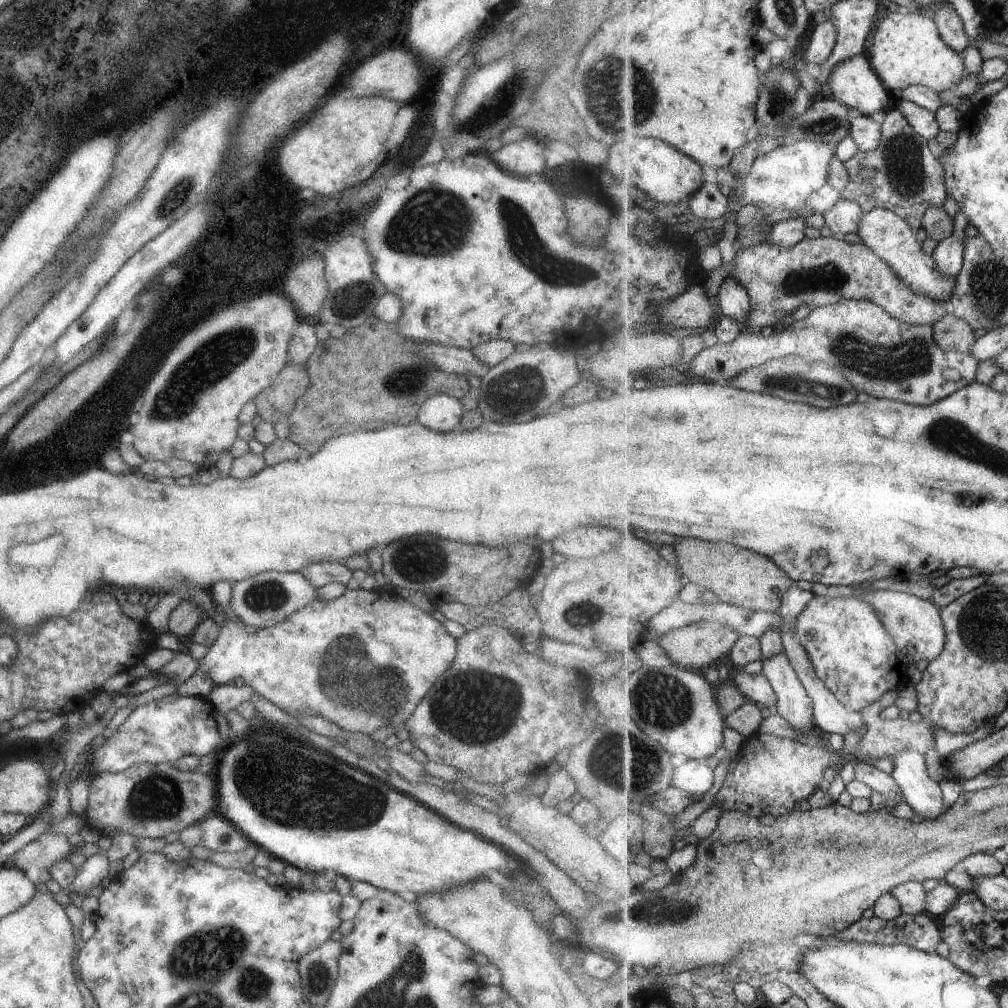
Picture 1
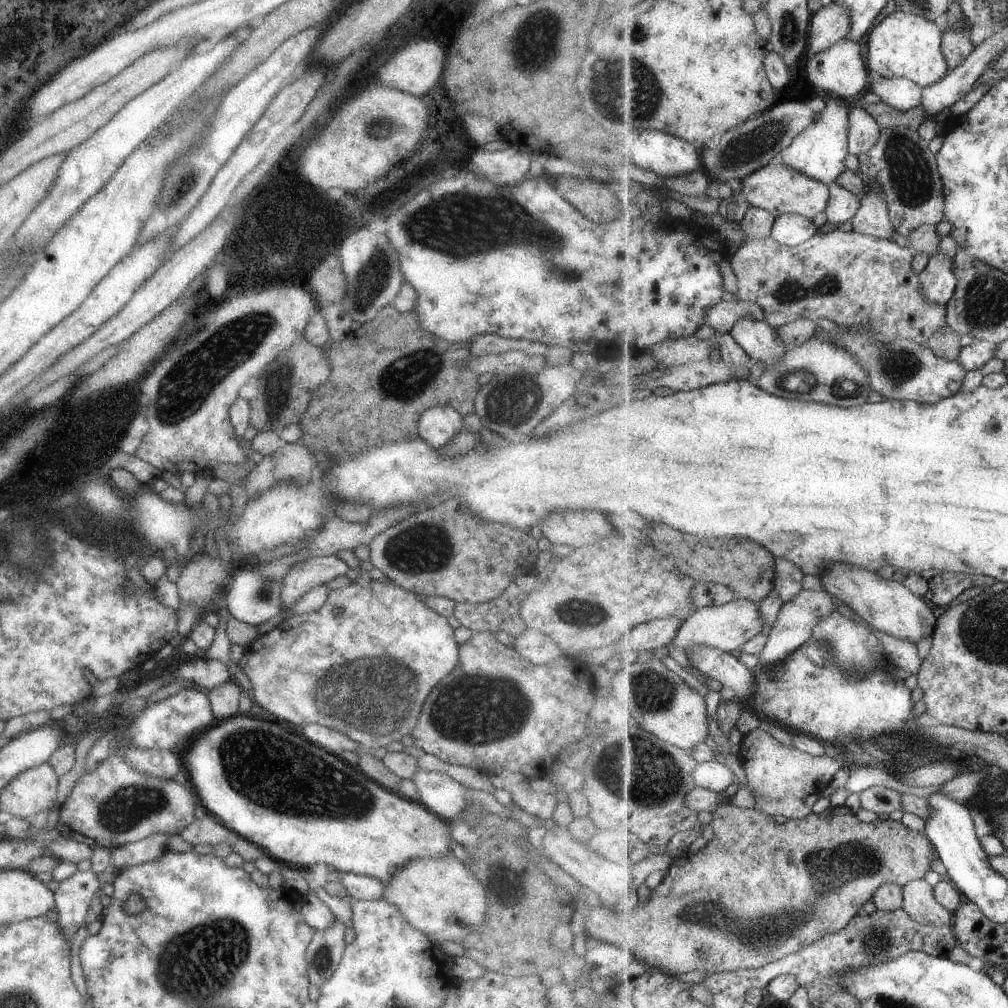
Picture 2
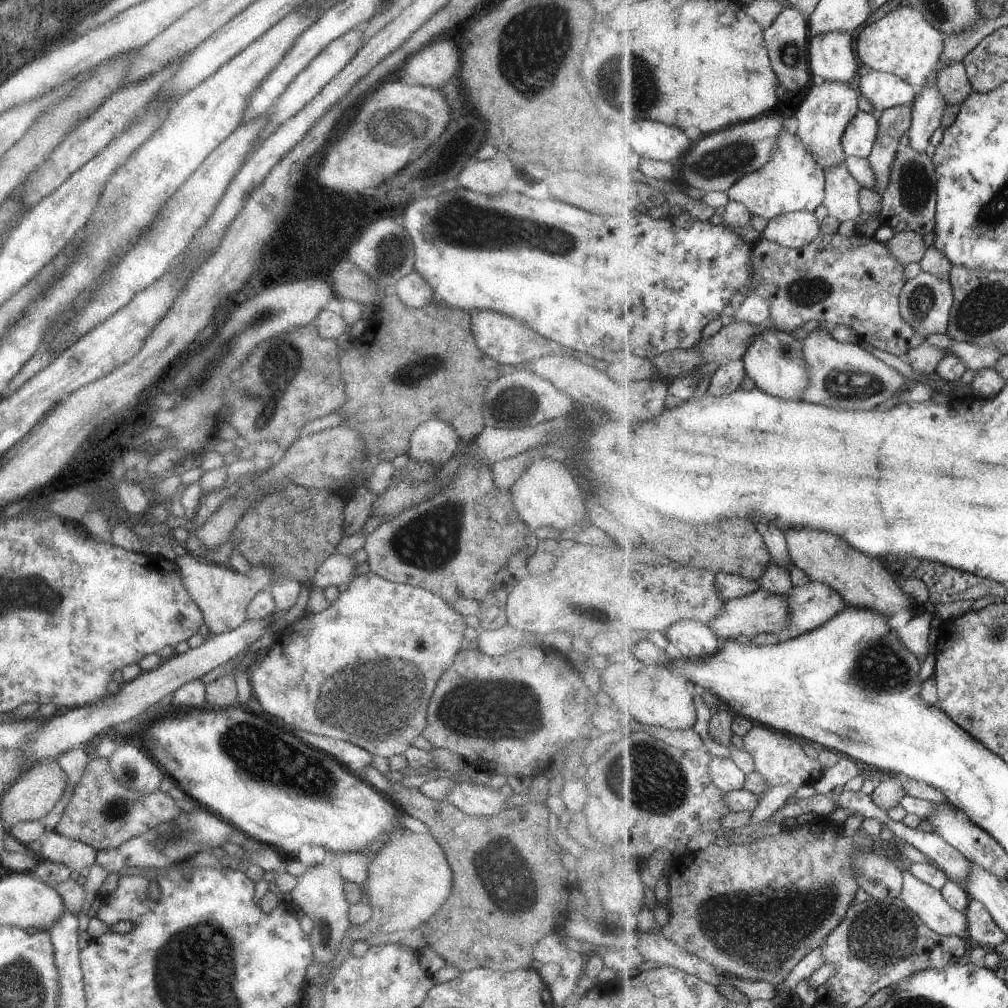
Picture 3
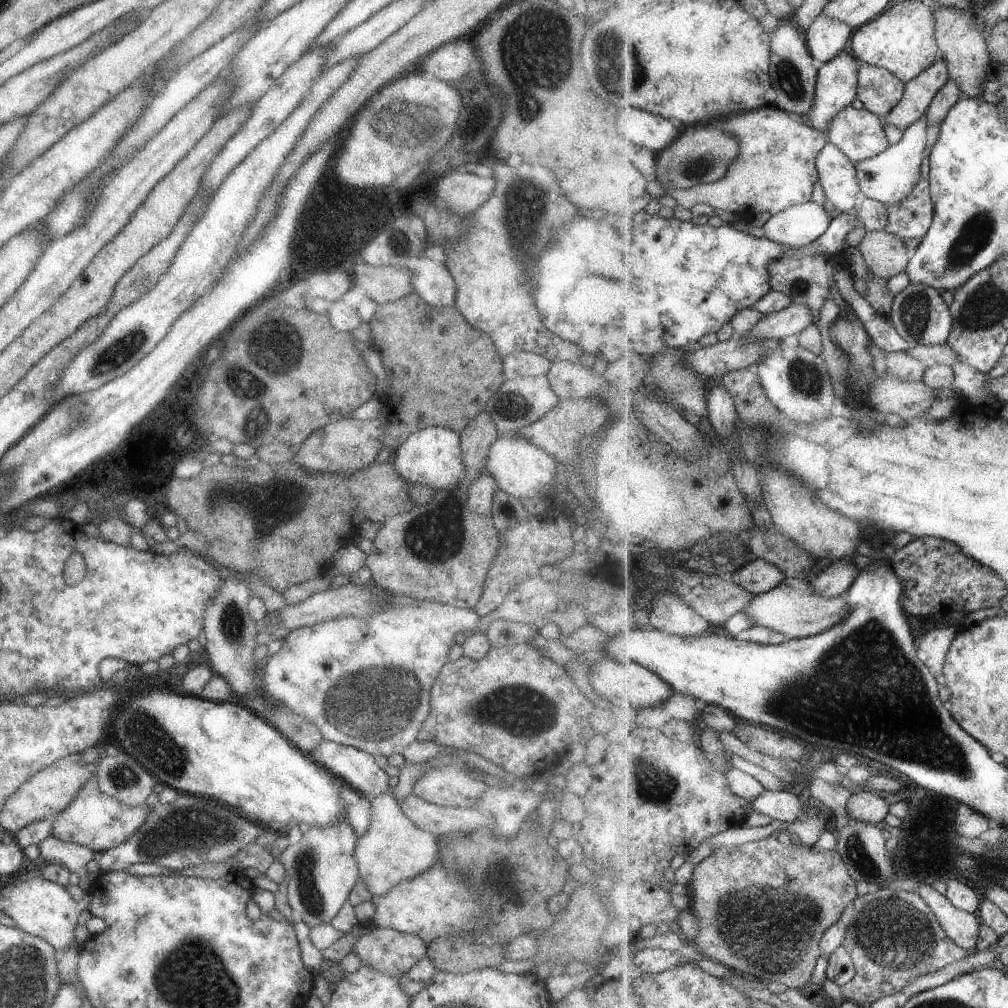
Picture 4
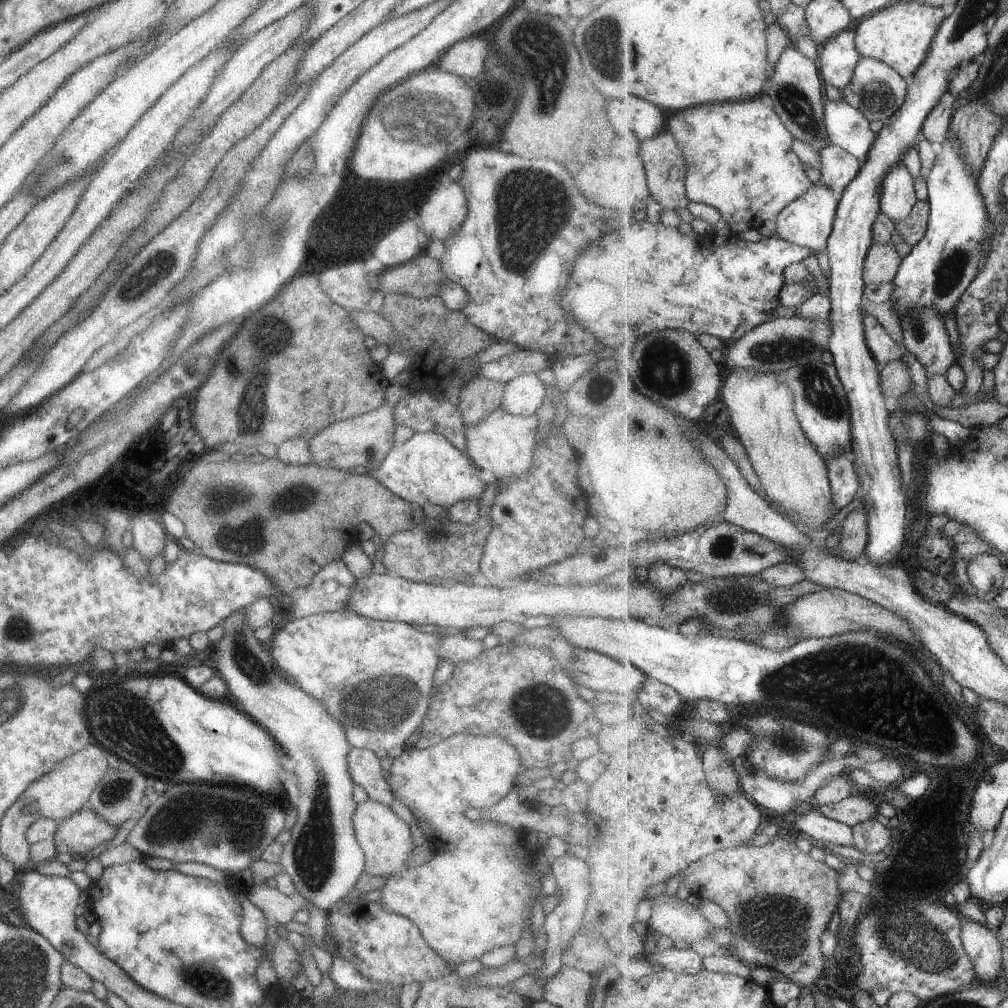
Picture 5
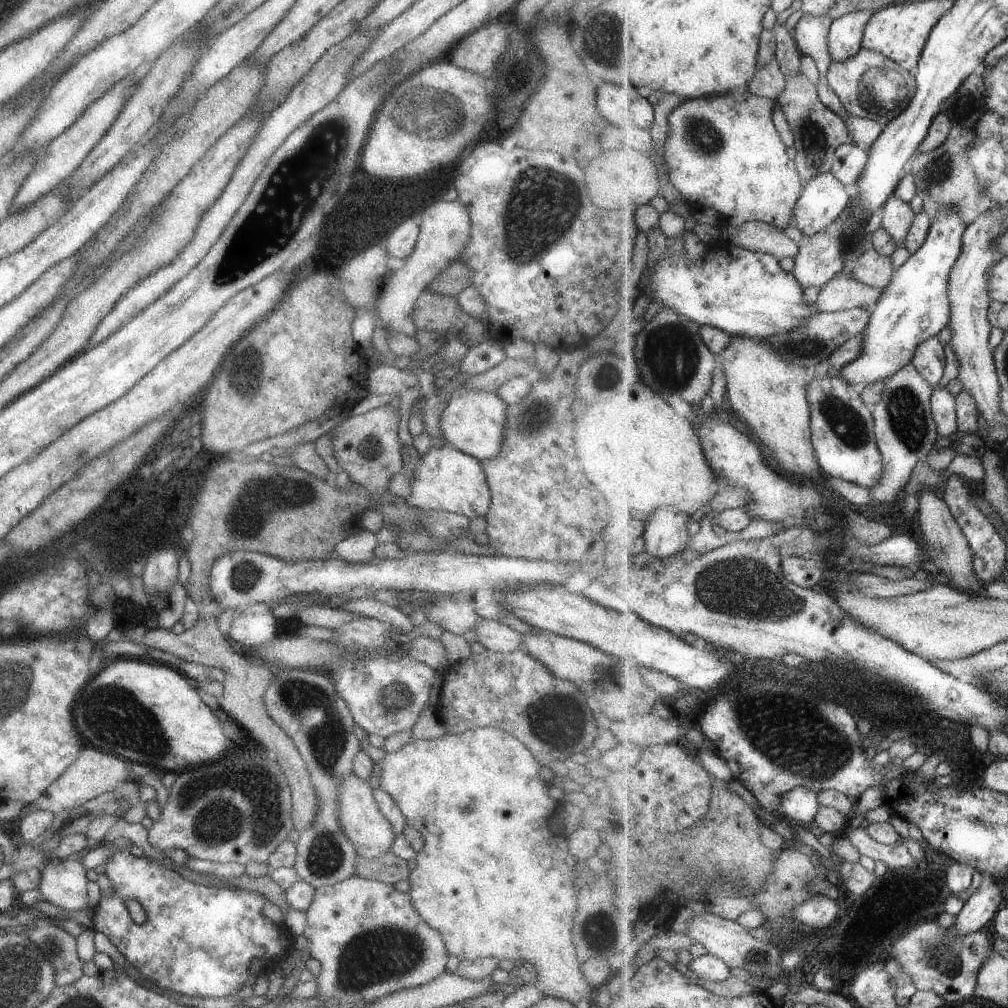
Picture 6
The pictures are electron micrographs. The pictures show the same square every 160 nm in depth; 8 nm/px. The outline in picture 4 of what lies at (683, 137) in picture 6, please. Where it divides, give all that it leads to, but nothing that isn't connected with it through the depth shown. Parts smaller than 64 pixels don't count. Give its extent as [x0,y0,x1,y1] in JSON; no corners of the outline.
[655,104,829,218]

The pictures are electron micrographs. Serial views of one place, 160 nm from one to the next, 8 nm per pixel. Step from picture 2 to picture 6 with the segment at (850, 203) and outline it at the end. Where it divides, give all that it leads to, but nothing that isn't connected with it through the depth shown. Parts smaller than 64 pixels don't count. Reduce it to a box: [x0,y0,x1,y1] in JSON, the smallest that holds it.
[829,142,869,185]

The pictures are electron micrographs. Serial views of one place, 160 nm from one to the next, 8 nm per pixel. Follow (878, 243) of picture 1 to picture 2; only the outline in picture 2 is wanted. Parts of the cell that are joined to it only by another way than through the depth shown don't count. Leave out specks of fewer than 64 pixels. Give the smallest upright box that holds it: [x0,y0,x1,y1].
[852,183,896,239]

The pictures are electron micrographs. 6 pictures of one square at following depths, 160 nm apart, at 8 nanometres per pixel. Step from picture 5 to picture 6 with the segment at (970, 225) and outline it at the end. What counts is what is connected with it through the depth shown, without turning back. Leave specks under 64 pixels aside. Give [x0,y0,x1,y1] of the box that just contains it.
[840,210,969,387]

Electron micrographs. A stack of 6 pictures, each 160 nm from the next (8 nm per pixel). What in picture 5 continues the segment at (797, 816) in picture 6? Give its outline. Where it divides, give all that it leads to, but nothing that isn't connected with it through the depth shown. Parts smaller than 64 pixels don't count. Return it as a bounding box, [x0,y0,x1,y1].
[740,760,847,814]

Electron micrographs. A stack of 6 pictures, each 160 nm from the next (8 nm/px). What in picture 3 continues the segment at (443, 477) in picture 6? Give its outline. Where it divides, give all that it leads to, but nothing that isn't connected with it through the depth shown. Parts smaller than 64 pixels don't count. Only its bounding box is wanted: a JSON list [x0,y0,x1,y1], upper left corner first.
[406,419,458,467]

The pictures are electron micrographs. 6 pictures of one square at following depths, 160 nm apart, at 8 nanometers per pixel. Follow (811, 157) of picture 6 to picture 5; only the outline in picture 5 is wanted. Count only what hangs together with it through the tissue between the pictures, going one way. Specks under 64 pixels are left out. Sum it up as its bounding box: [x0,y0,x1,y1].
[765,46,830,154]

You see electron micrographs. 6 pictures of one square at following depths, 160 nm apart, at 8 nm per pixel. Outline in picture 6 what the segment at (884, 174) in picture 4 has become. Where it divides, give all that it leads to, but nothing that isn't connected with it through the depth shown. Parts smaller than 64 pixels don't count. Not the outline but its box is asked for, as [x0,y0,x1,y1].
[880,196,915,247]

